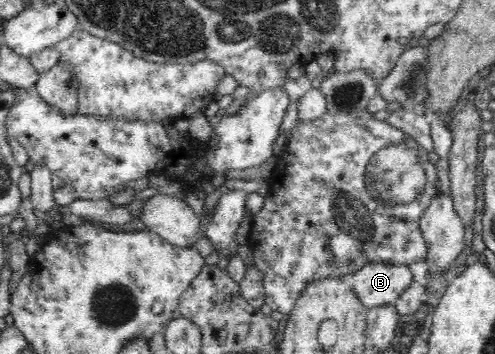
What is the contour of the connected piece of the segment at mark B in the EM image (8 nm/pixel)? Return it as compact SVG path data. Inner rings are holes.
M366 262L349 276L349 281L370 309L378 304L394 303L414 282L414 273L410 264Z

